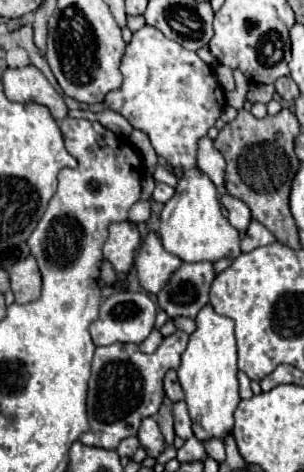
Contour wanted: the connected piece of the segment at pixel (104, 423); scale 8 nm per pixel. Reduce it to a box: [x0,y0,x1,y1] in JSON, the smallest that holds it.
[81,330,189,450]

